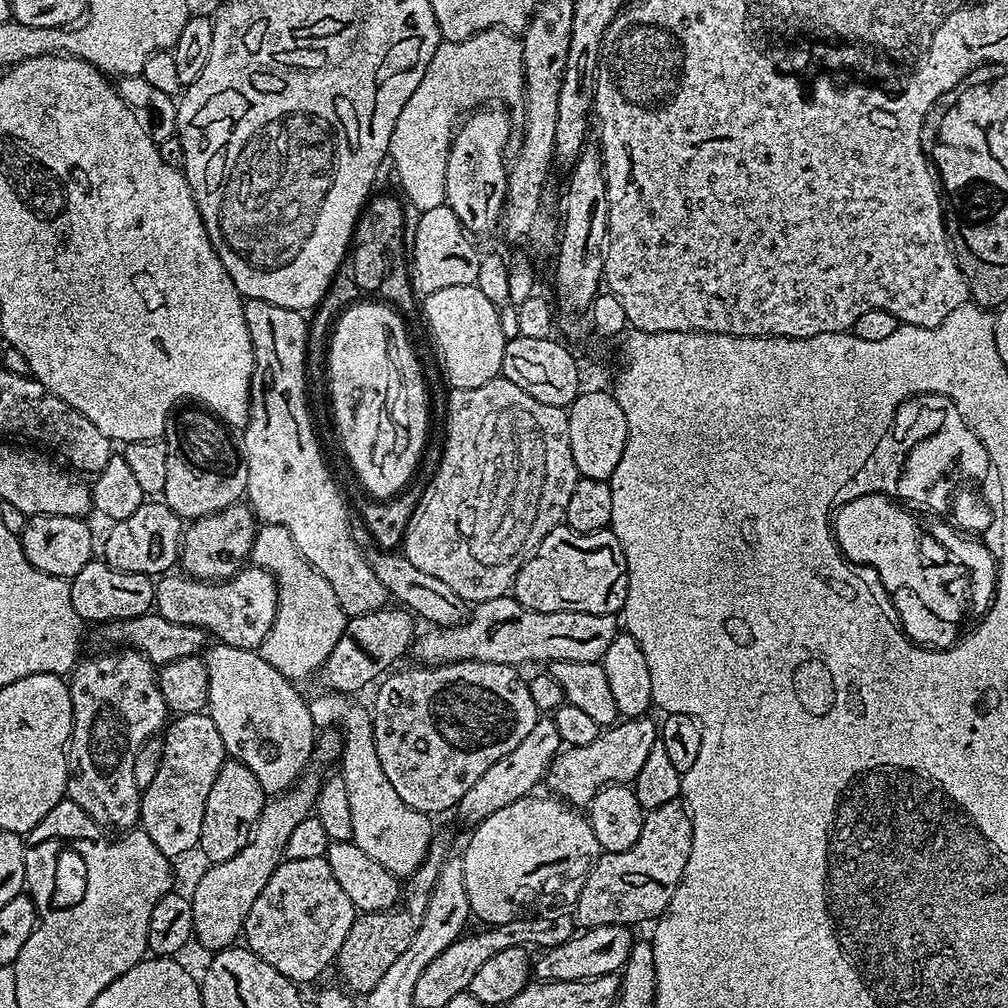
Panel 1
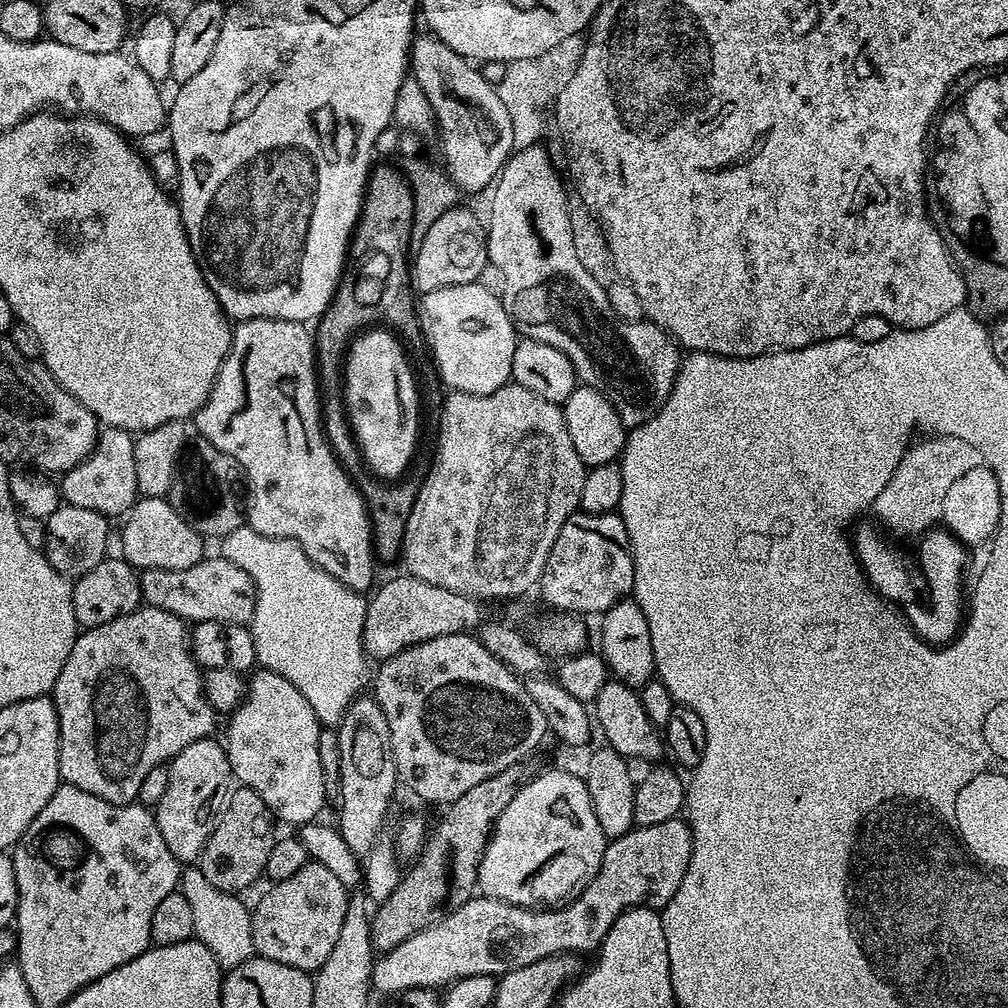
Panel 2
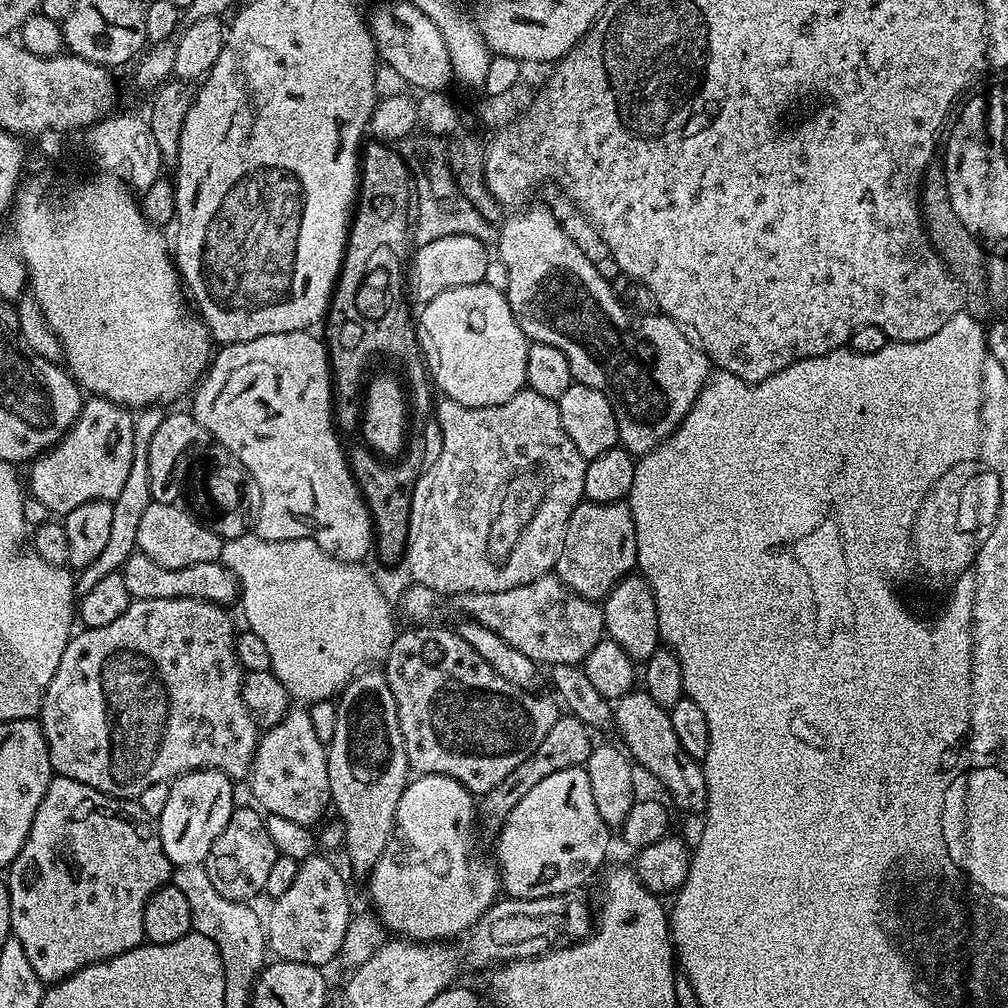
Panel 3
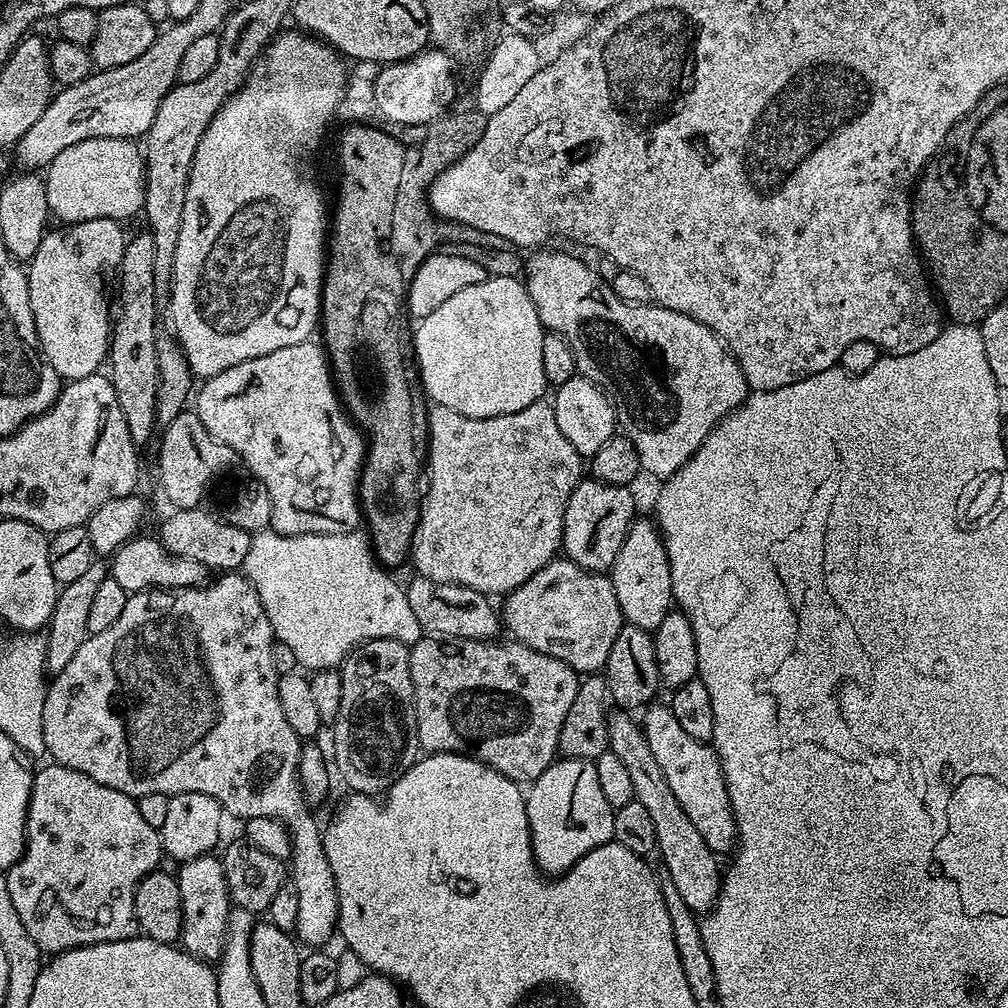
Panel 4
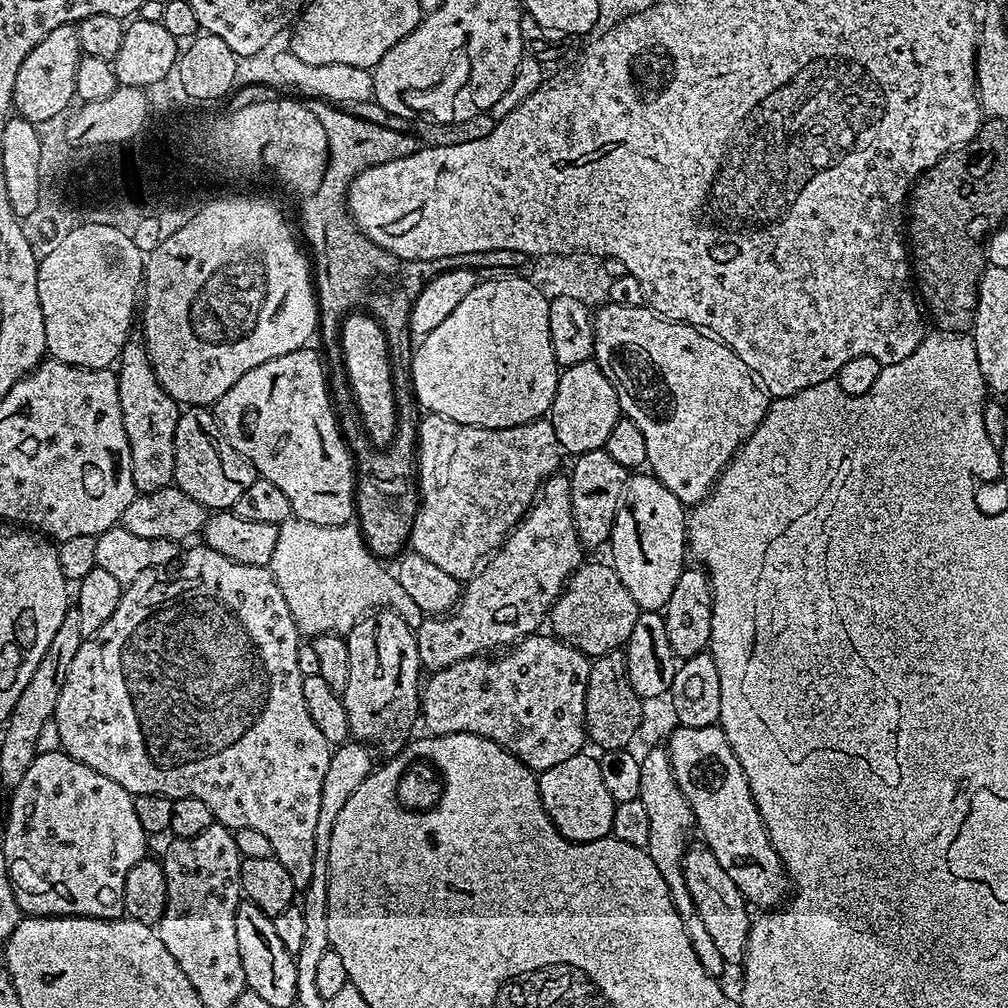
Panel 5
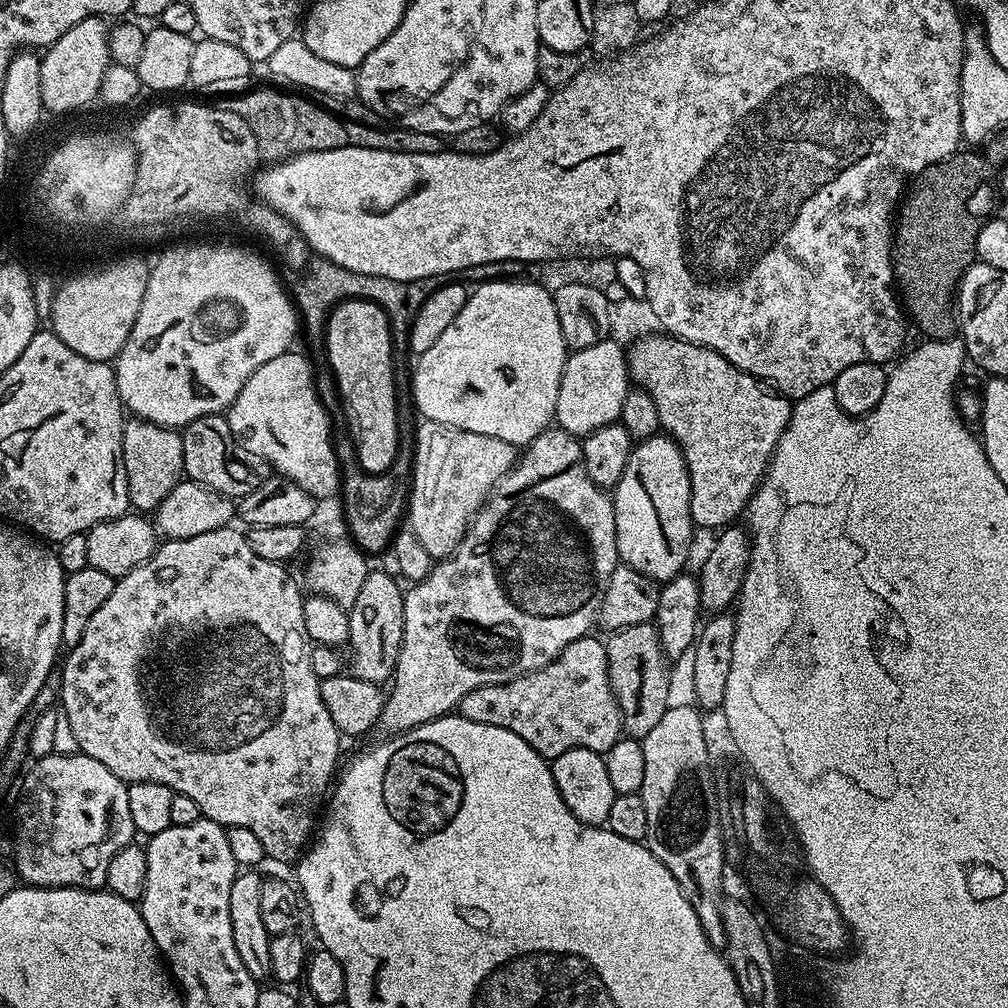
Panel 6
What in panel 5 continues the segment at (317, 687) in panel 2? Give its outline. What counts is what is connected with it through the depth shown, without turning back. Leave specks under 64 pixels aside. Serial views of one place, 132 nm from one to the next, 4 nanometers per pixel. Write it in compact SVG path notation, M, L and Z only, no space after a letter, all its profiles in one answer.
M293 518L280 525L270 567L296 628L305 637L347 634L361 616L385 606L398 613L412 629L419 628L422 613L418 606L402 590L395 575L380 564L383 563L364 545L359 523L318 526Z

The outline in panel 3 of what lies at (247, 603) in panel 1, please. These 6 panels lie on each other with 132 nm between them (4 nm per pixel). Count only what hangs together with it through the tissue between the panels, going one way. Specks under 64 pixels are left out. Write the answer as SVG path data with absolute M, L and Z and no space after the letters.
M139 550L133 552L132 557L125 562L122 575L126 582L126 590L133 600L146 598L195 598L206 600L209 604L232 606L238 600L238 581L223 562L202 562L185 568L167 568L158 566L146 554Z

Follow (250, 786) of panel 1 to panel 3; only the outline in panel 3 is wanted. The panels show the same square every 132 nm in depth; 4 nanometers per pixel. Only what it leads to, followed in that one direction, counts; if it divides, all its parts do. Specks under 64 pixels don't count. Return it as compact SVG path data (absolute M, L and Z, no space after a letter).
M233 807L226 830L214 838L214 846L210 846L210 854L203 863L206 874L210 874L210 883L222 898L255 901L255 896L263 893L266 877L276 861L278 853L270 832L266 830L266 819L255 807L252 808Z

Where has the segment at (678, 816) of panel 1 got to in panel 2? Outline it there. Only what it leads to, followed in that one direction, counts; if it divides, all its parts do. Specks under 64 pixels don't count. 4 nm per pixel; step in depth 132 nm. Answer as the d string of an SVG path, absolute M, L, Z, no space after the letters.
M683 819L670 822L658 822L658 826L633 827L624 836L615 837L605 847L602 866L598 874L582 890L582 894L567 906L557 906L547 910L535 908L519 908L492 896L473 895L462 906L451 909L441 920L431 924L426 930L406 938L386 953L383 953L372 967L371 985L380 992L404 993L411 988L439 989L462 976L486 974L499 977L510 970L518 970L522 966L530 966L530 962L538 962L547 956L558 956L561 952L573 954L595 953L600 943L606 938L610 926L623 912L630 908L654 908L662 910L674 898L678 886L682 886L682 878L686 878L686 866L690 866L692 853L692 830Z

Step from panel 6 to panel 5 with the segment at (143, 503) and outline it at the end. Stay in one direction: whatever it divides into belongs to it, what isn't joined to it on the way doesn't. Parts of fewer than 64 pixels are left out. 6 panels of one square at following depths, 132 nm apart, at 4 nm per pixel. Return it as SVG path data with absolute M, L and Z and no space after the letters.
M129 339L120 351L115 369L118 382L118 402L122 406L122 422L130 442L130 474L137 493L153 492L173 483L174 430L182 411L170 394L162 390L156 372L148 361L148 352L139 339Z

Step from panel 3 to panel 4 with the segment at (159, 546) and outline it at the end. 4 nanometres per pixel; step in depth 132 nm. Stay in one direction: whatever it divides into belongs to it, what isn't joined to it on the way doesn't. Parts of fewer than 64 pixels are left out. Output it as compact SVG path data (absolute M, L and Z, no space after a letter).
M207 507L182 508L169 511L169 516L160 524L158 539L164 545L164 551L173 556L195 558L209 570L236 570L243 565L250 550L253 533L229 524L227 520L207 512Z

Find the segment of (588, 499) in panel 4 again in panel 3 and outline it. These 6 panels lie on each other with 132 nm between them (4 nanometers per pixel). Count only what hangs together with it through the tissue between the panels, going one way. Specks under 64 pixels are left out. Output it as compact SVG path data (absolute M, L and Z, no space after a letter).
M582 502L570 514L555 575L570 590L587 600L603 601L608 591L636 568L636 531L627 503Z

